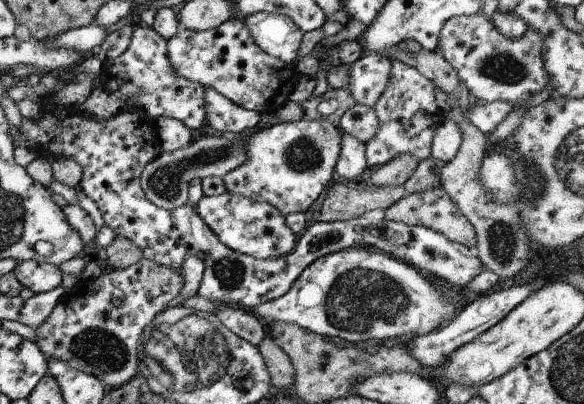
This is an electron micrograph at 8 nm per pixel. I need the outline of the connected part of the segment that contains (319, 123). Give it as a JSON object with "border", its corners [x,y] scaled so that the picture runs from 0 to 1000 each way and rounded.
{"border":[[[522,295],[498,302],[467,302],[442,324],[437,324],[418,351],[421,394],[406,416],[389,423],[380,436],[387,470],[396,480],[418,488],[449,488],[464,510],[469,510],[486,537],[498,527],[522,530],[533,505],[562,475],[565,458],[575,448],[574,408],[586,359],[586,329],[579,307],[563,297]]]}

